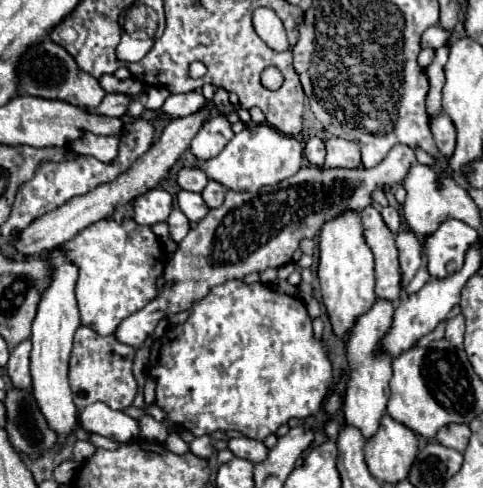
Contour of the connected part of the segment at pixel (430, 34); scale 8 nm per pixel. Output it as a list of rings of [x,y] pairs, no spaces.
[[[431,26],[423,32],[423,38],[421,38],[421,44],[423,48],[439,48],[439,46],[445,46],[451,38],[451,30],[443,30],[441,26]]]

